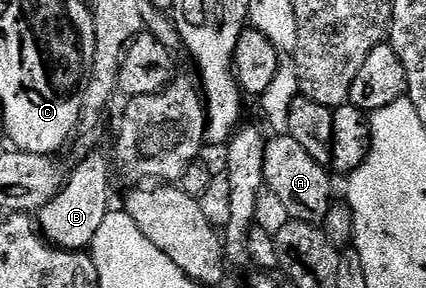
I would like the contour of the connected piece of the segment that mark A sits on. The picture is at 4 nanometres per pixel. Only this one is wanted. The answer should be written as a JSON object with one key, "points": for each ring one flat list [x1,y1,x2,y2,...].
{"points":[[276,134,264,146,264,186,286,206,289,217,307,224,319,225,326,218,326,210,334,202,329,169,314,162,306,149,287,134]]}

